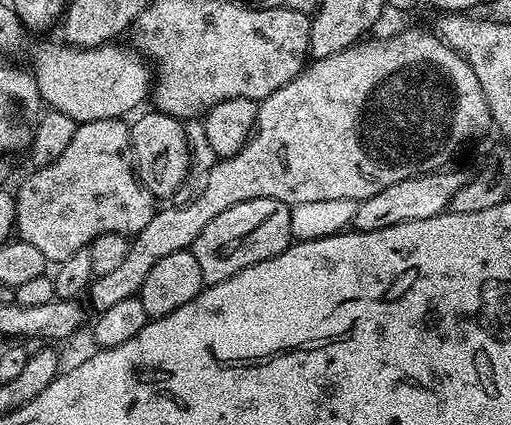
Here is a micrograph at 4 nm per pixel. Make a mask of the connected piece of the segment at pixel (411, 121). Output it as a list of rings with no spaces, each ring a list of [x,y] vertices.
[[[428,28],[405,29],[402,33],[393,33],[390,37],[383,38],[382,41],[369,40],[362,39],[343,51],[335,51],[335,55],[327,55],[327,59],[310,60],[301,70],[301,74],[295,79],[291,79],[291,83],[287,83],[283,87],[279,87],[279,91],[267,95],[265,100],[257,106],[257,126],[253,129],[249,140],[242,145],[240,151],[232,153],[230,157],[220,158],[207,170],[204,174],[205,182],[202,183],[197,197],[191,198],[186,205],[173,205],[170,209],[158,208],[154,212],[151,223],[147,223],[147,227],[143,227],[143,231],[139,231],[130,240],[127,259],[123,259],[123,264],[108,275],[93,278],[87,290],[87,298],[89,297],[90,303],[93,304],[92,312],[94,314],[102,313],[107,311],[107,307],[119,303],[122,299],[138,296],[143,287],[143,279],[147,279],[151,267],[155,267],[155,263],[159,263],[159,259],[163,259],[175,251],[189,249],[193,240],[199,235],[199,231],[203,231],[203,227],[207,227],[207,223],[211,223],[211,219],[215,219],[215,215],[227,211],[227,207],[235,207],[235,203],[243,203],[247,199],[263,199],[264,197],[282,201],[290,207],[299,203],[319,203],[319,199],[351,199],[356,203],[371,195],[379,195],[379,191],[383,191],[383,187],[391,187],[391,183],[399,183],[408,177],[417,177],[420,173],[435,173],[444,170],[448,166],[445,164],[468,141],[483,136],[488,129],[491,129],[489,104],[483,95],[483,87],[479,87],[479,79],[475,79],[475,71],[471,71],[467,62],[454,49],[447,47],[447,43],[439,40]]]

